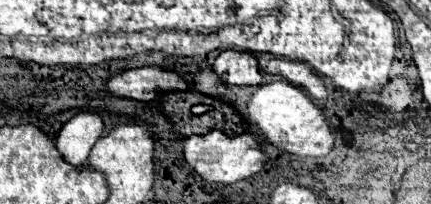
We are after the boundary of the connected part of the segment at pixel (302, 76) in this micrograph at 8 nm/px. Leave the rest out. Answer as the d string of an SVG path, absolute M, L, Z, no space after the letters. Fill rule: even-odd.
M271 59L265 65L265 71L271 75L283 77L285 81L293 83L295 87L301 87L313 99L327 97L327 89L323 85L321 77L315 75L315 71L311 71L311 67L307 67L305 63L295 63L289 59Z

